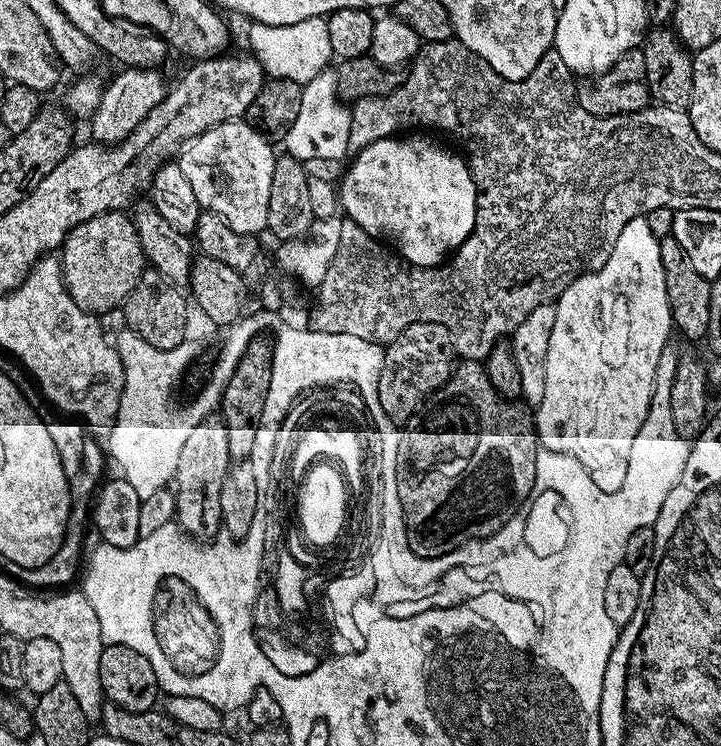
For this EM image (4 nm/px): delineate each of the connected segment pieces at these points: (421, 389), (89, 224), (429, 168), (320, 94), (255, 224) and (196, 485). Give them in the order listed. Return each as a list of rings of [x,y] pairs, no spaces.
[[[414,322],[406,326],[406,330],[384,348],[382,370],[376,383],[382,410],[397,426],[407,424],[408,419],[424,407],[425,400],[448,381],[453,367],[452,335],[446,326],[438,322]]]
[[[123,211],[103,212],[73,228],[64,239],[62,251],[58,256],[64,284],[68,288],[72,301],[83,312],[101,314],[100,312],[108,312],[111,308],[119,309],[130,294],[130,290],[134,290],[138,278],[146,270],[146,257],[133,217],[124,215],[128,214]]]
[[[408,138],[379,140],[370,146],[366,146],[361,152],[355,153],[355,155],[351,157],[352,165],[350,162],[347,167],[345,167],[343,179],[340,180],[338,184],[339,207],[347,219],[352,220],[358,226],[362,226],[362,230],[366,230],[366,234],[376,237],[376,239],[381,242],[387,242],[399,255],[403,256],[406,262],[410,262],[419,268],[437,268],[438,265],[443,264],[457,248],[462,246],[462,242],[466,242],[466,238],[474,230],[474,226],[476,225],[476,187],[474,186],[474,178],[468,168],[467,159],[465,159],[463,155],[457,154],[457,156],[451,156],[442,145],[431,144],[428,140],[404,139]]]
[[[327,68],[302,86],[301,109],[282,144],[285,153],[296,162],[317,158],[342,160],[349,144],[351,109],[338,97],[337,76],[333,69]]]
[[[243,119],[227,120],[194,138],[187,140],[178,153],[178,163],[182,174],[190,181],[194,195],[198,197],[201,209],[218,214],[228,225],[238,230],[238,234],[256,236],[258,230],[267,226],[270,186],[273,181],[277,153],[272,153],[273,145],[268,137]]]
[[[213,414],[207,420],[198,422],[182,450],[176,453],[174,461],[174,493],[176,496],[175,523],[193,539],[210,540],[223,525],[222,505],[219,495],[233,463],[227,438],[227,428],[219,415]]]

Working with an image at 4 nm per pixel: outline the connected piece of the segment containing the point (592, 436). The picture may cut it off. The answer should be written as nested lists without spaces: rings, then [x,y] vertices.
[[[644,216],[634,218],[622,226],[622,234],[606,262],[595,272],[584,272],[555,300],[556,317],[554,330],[550,330],[550,350],[546,350],[546,395],[542,402],[535,405],[534,419],[536,421],[536,439],[540,448],[549,448],[558,454],[566,454],[570,458],[578,458],[582,466],[590,474],[594,486],[603,492],[616,492],[626,482],[626,470],[630,462],[630,450],[634,450],[634,438],[638,438],[638,430],[642,430],[642,422],[648,417],[652,392],[655,390],[655,371],[658,370],[658,360],[669,347],[668,335],[673,335],[670,302],[666,298],[666,274],[662,270],[662,254],[660,241],[651,232]]]

